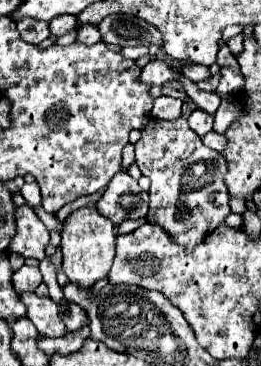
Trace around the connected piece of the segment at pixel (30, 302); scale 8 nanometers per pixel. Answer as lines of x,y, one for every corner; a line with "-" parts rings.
21,293
19,297
23,297
27,317
43,337
63,337
67,333
65,323
59,317
59,307
49,297
37,297
35,293

